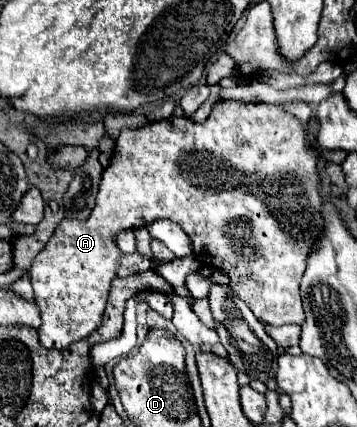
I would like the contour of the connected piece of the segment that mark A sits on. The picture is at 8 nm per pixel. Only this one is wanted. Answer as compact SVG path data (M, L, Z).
M236 100L216 102L212 108L212 114L202 124L196 124L190 118L182 116L182 118L168 118L162 122L152 122L152 124L146 124L144 128L138 128L138 130L124 130L116 140L116 150L112 152L110 166L102 174L100 192L96 196L96 206L92 208L88 220L64 218L58 224L58 228L54 230L54 236L48 240L48 244L42 248L42 252L32 262L30 278L32 278L36 304L40 308L40 318L42 318L42 326L38 330L40 344L44 348L62 350L62 348L68 348L70 344L82 340L84 336L92 334L102 324L102 316L104 316L106 300L108 300L108 292L110 292L110 282L116 278L118 260L122 256L122 250L116 244L116 236L124 230L144 228L156 220L176 222L186 232L186 236L192 240L192 250L194 250L194 256L198 258L198 262L202 266L210 266L214 270L226 272L230 278L228 286L230 286L230 290L234 290L234 296L244 300L246 306L254 312L254 316L260 322L272 324L272 326L284 326L284 324L302 326L304 324L304 310L302 310L302 300L300 300L300 290L298 290L300 278L306 270L306 260L308 260L310 252L314 252L314 248L318 246L318 240L324 232L322 200L318 194L318 172L316 172L316 166L318 166L318 148L314 148L316 136L318 136L318 120L316 118L308 120L308 124L302 124L302 120L298 120L296 116L286 112L286 108L280 104L246 104L246 102L236 102Z

